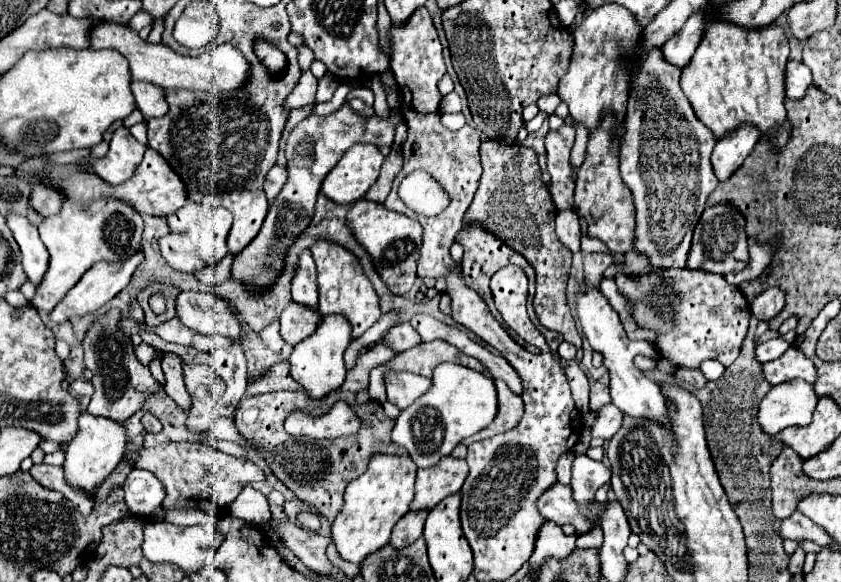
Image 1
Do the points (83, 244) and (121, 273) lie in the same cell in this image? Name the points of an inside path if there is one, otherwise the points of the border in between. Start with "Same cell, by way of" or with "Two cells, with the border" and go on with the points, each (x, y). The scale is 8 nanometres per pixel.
Two cells, with the border (63, 298), (96, 263), (100, 261), (108, 261), (108, 263), (122, 262), (123, 260), (130, 259), (132, 255), (135, 255), (135, 252), (142, 249)

